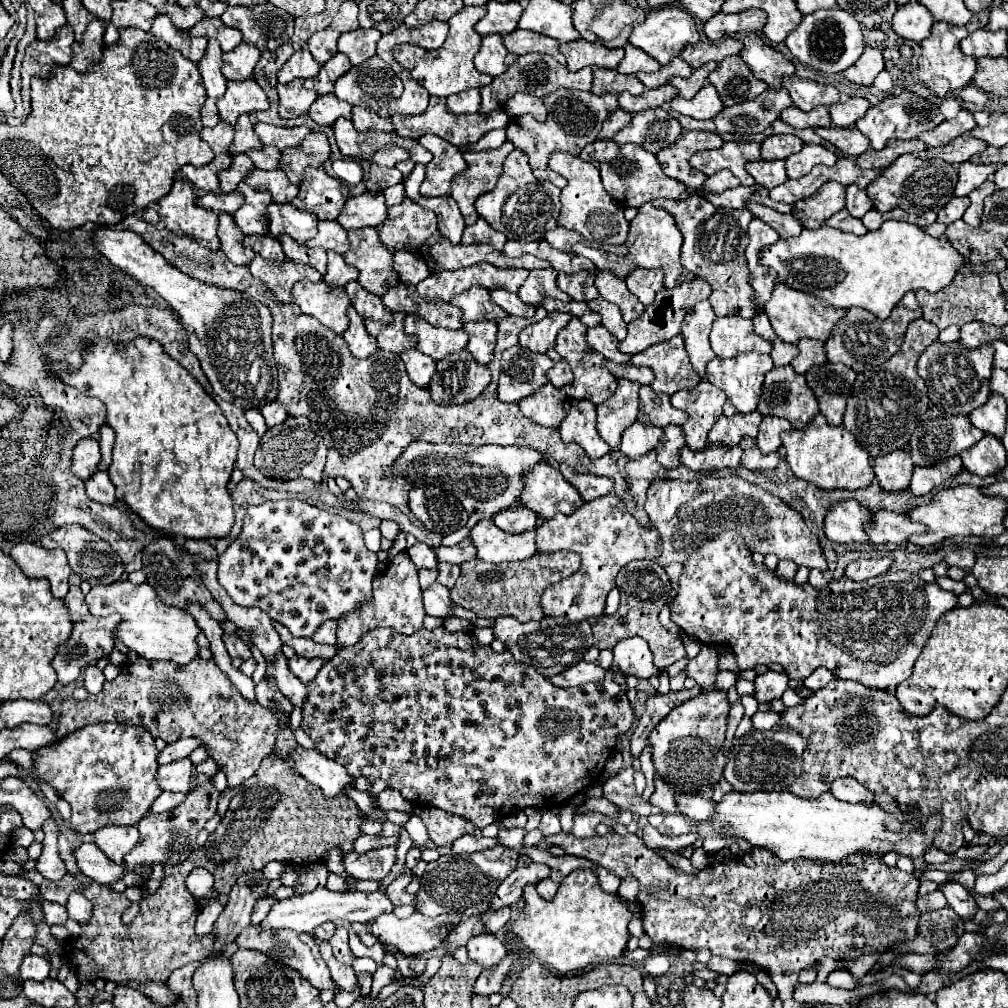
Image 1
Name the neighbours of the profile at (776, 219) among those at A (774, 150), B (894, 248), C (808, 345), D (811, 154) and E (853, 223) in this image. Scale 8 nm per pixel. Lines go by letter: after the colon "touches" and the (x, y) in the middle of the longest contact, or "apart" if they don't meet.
A: apart
B: touches (793, 236)
C: apart
D: apart
E: apart

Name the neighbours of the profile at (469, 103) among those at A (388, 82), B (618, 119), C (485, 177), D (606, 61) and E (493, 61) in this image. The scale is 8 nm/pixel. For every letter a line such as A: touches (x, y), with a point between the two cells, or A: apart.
A: apart
B: apart
C: apart
D: apart
E: apart

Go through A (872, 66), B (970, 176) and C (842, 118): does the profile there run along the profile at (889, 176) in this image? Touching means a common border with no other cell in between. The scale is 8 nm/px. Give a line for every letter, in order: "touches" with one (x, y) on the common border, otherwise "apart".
A: apart
B: touches (956, 181)
C: apart

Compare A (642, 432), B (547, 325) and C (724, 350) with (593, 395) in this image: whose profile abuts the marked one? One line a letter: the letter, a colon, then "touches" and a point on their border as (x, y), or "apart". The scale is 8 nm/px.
A: apart
B: touches (559, 332)
C: apart

